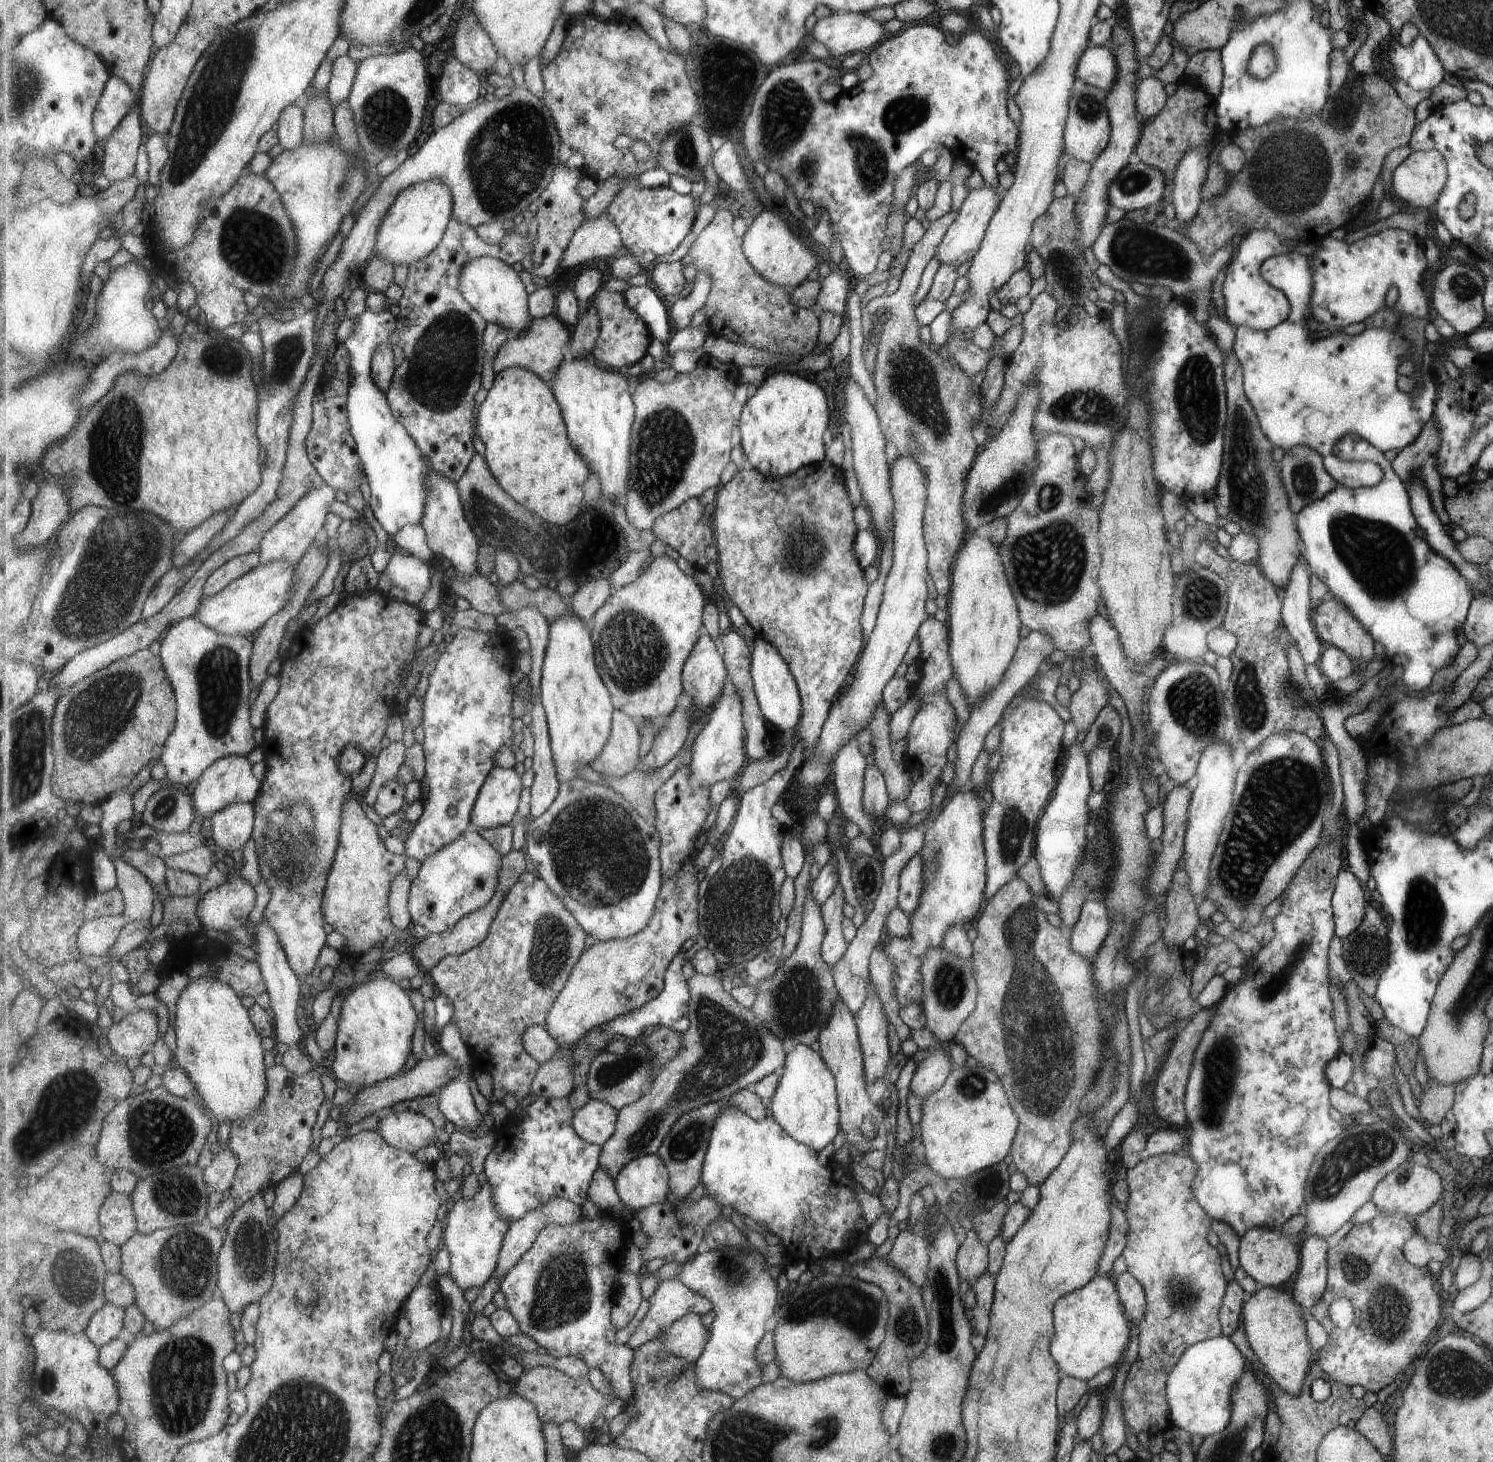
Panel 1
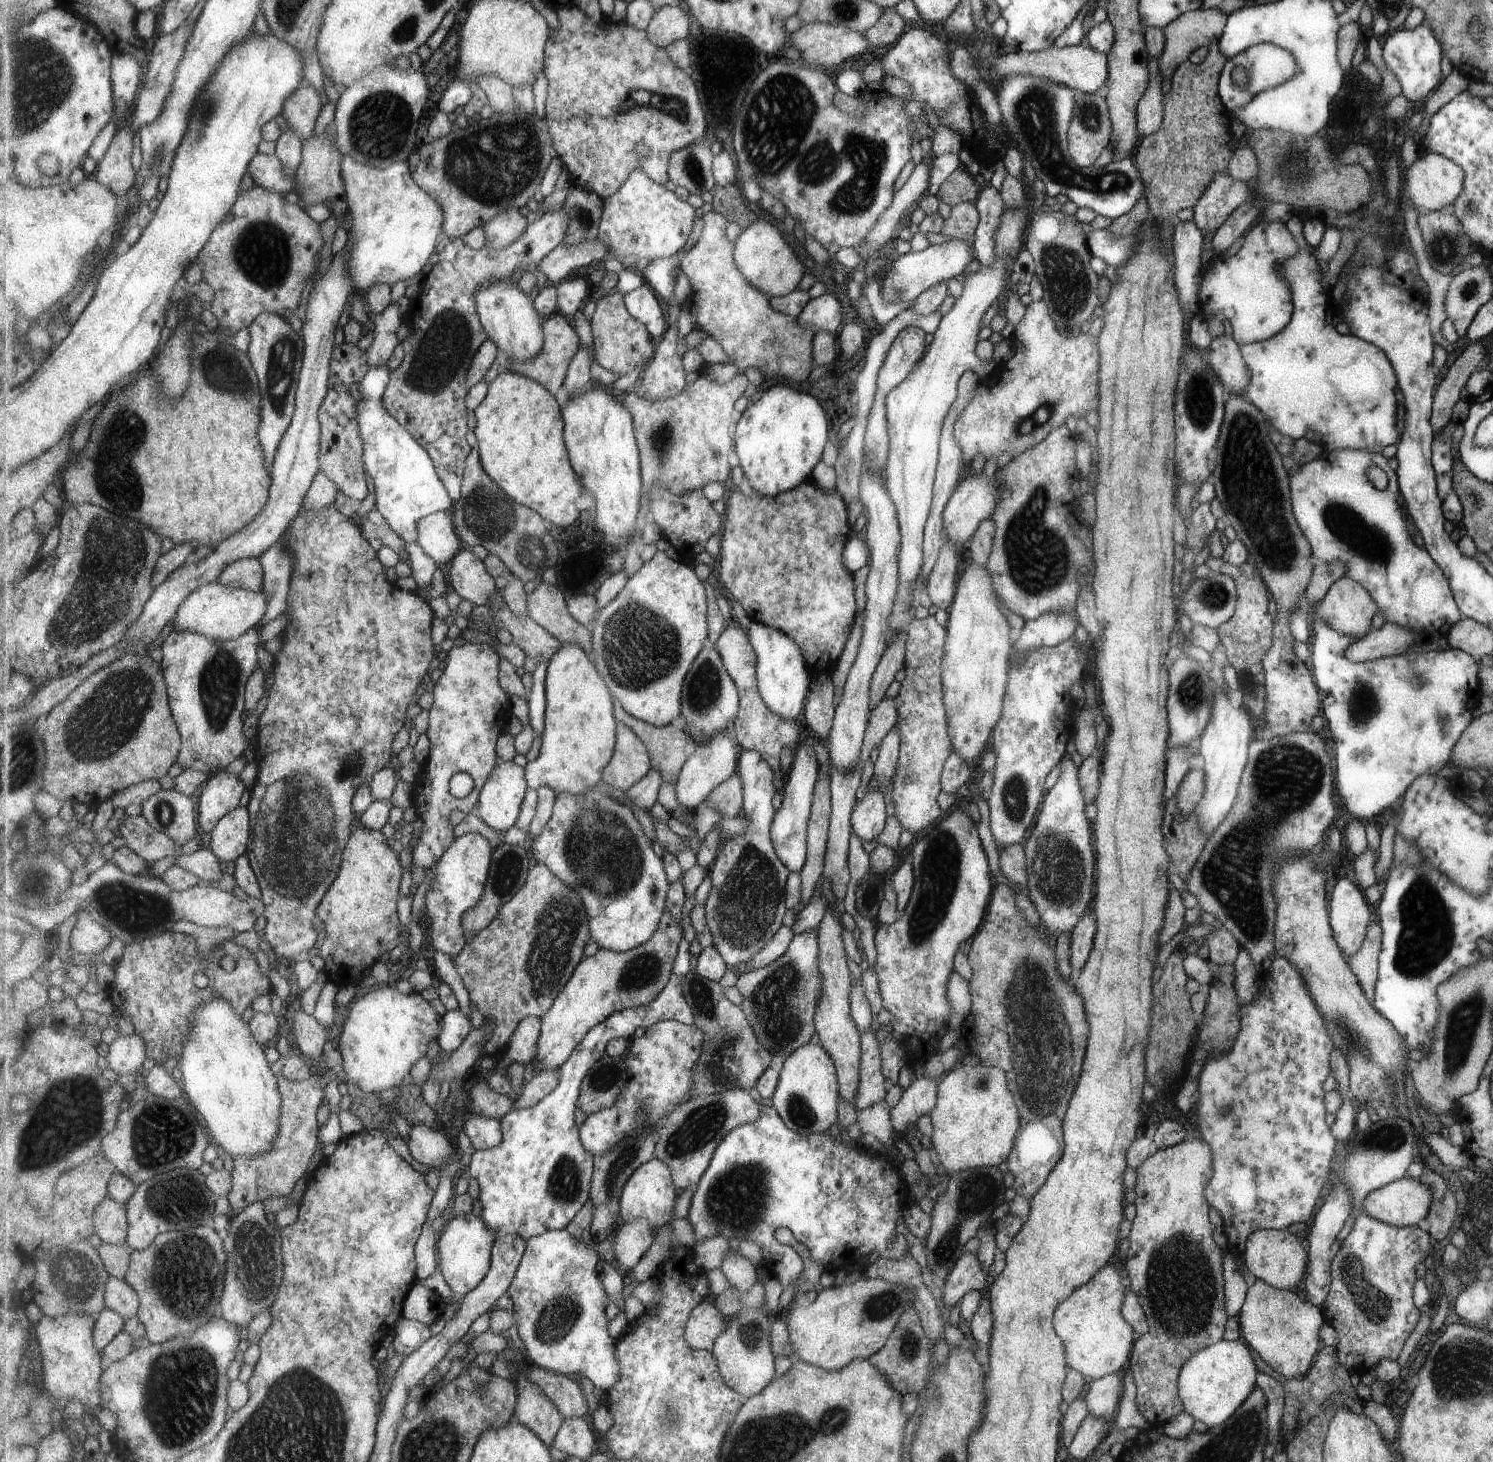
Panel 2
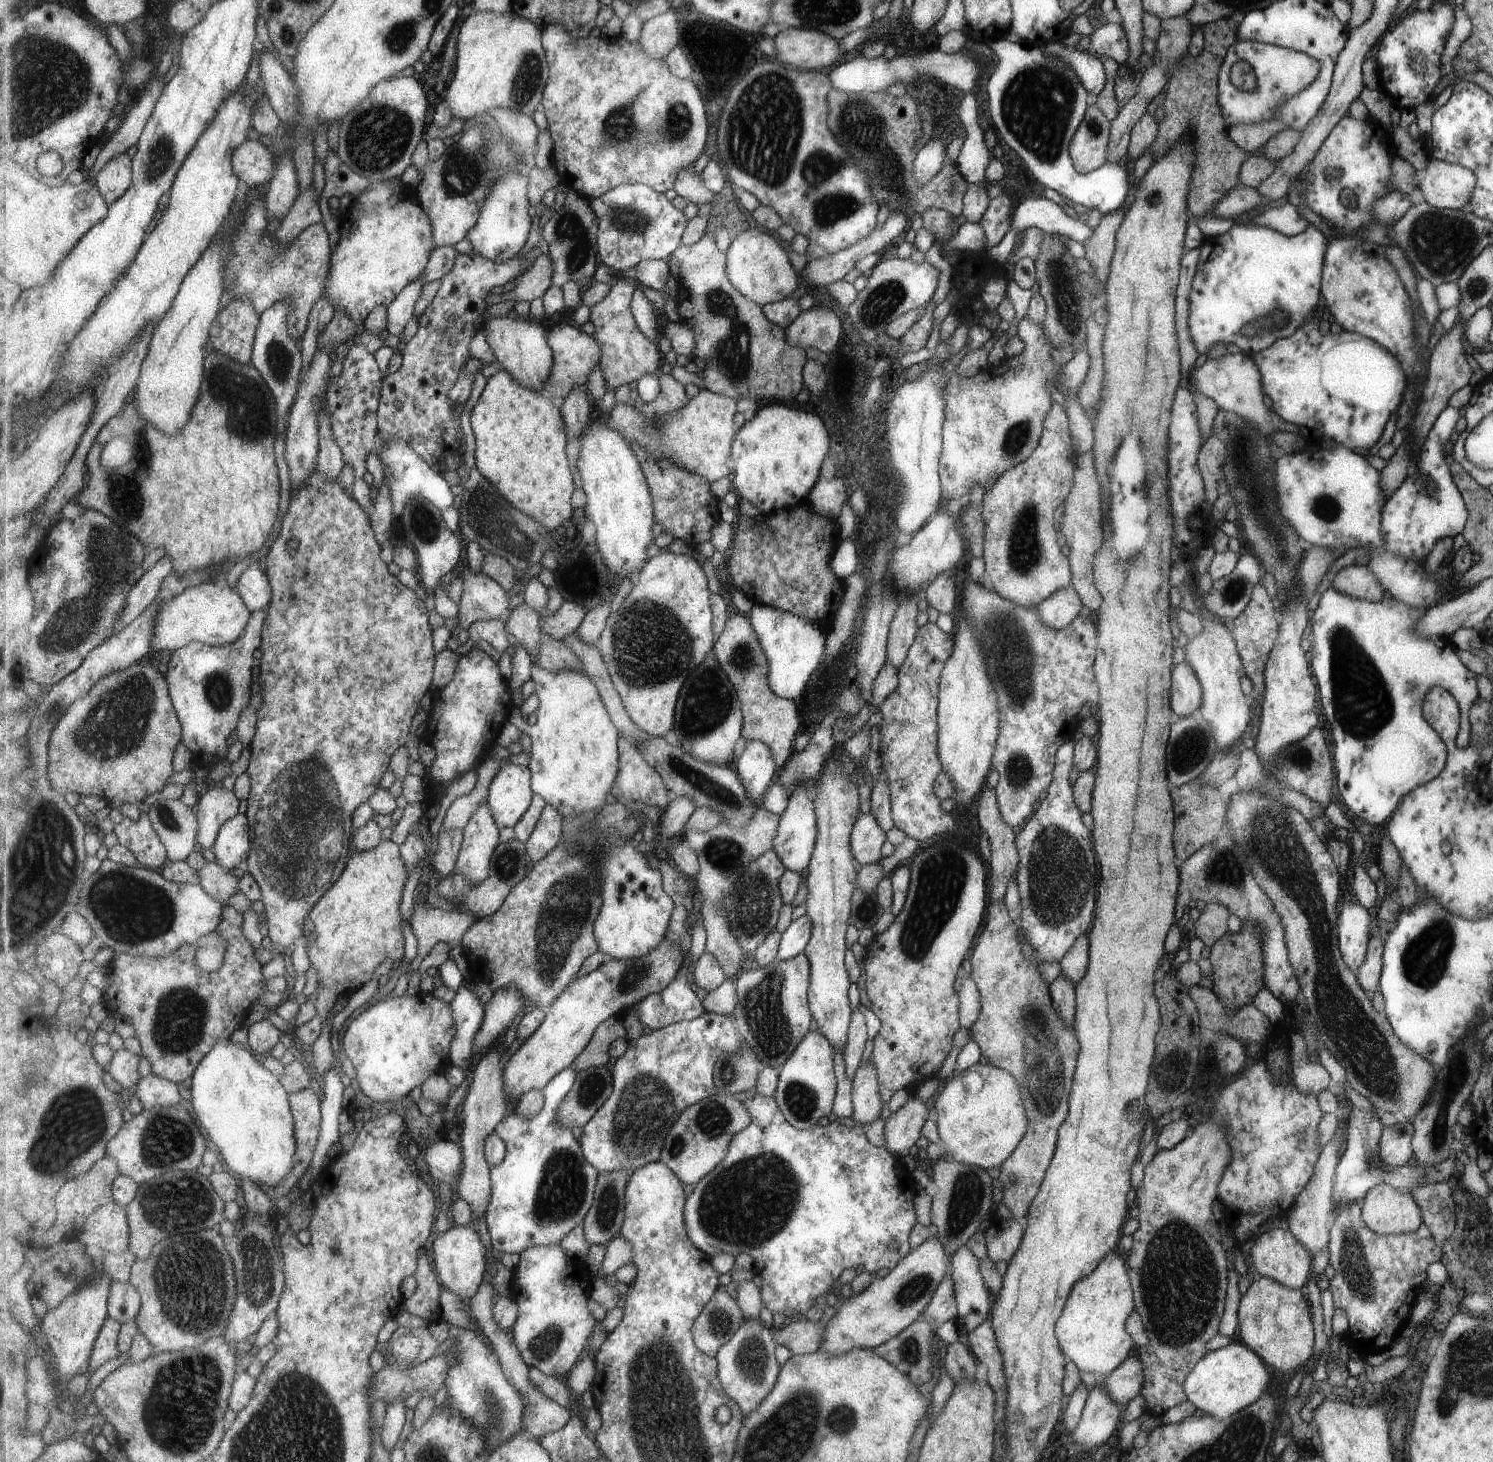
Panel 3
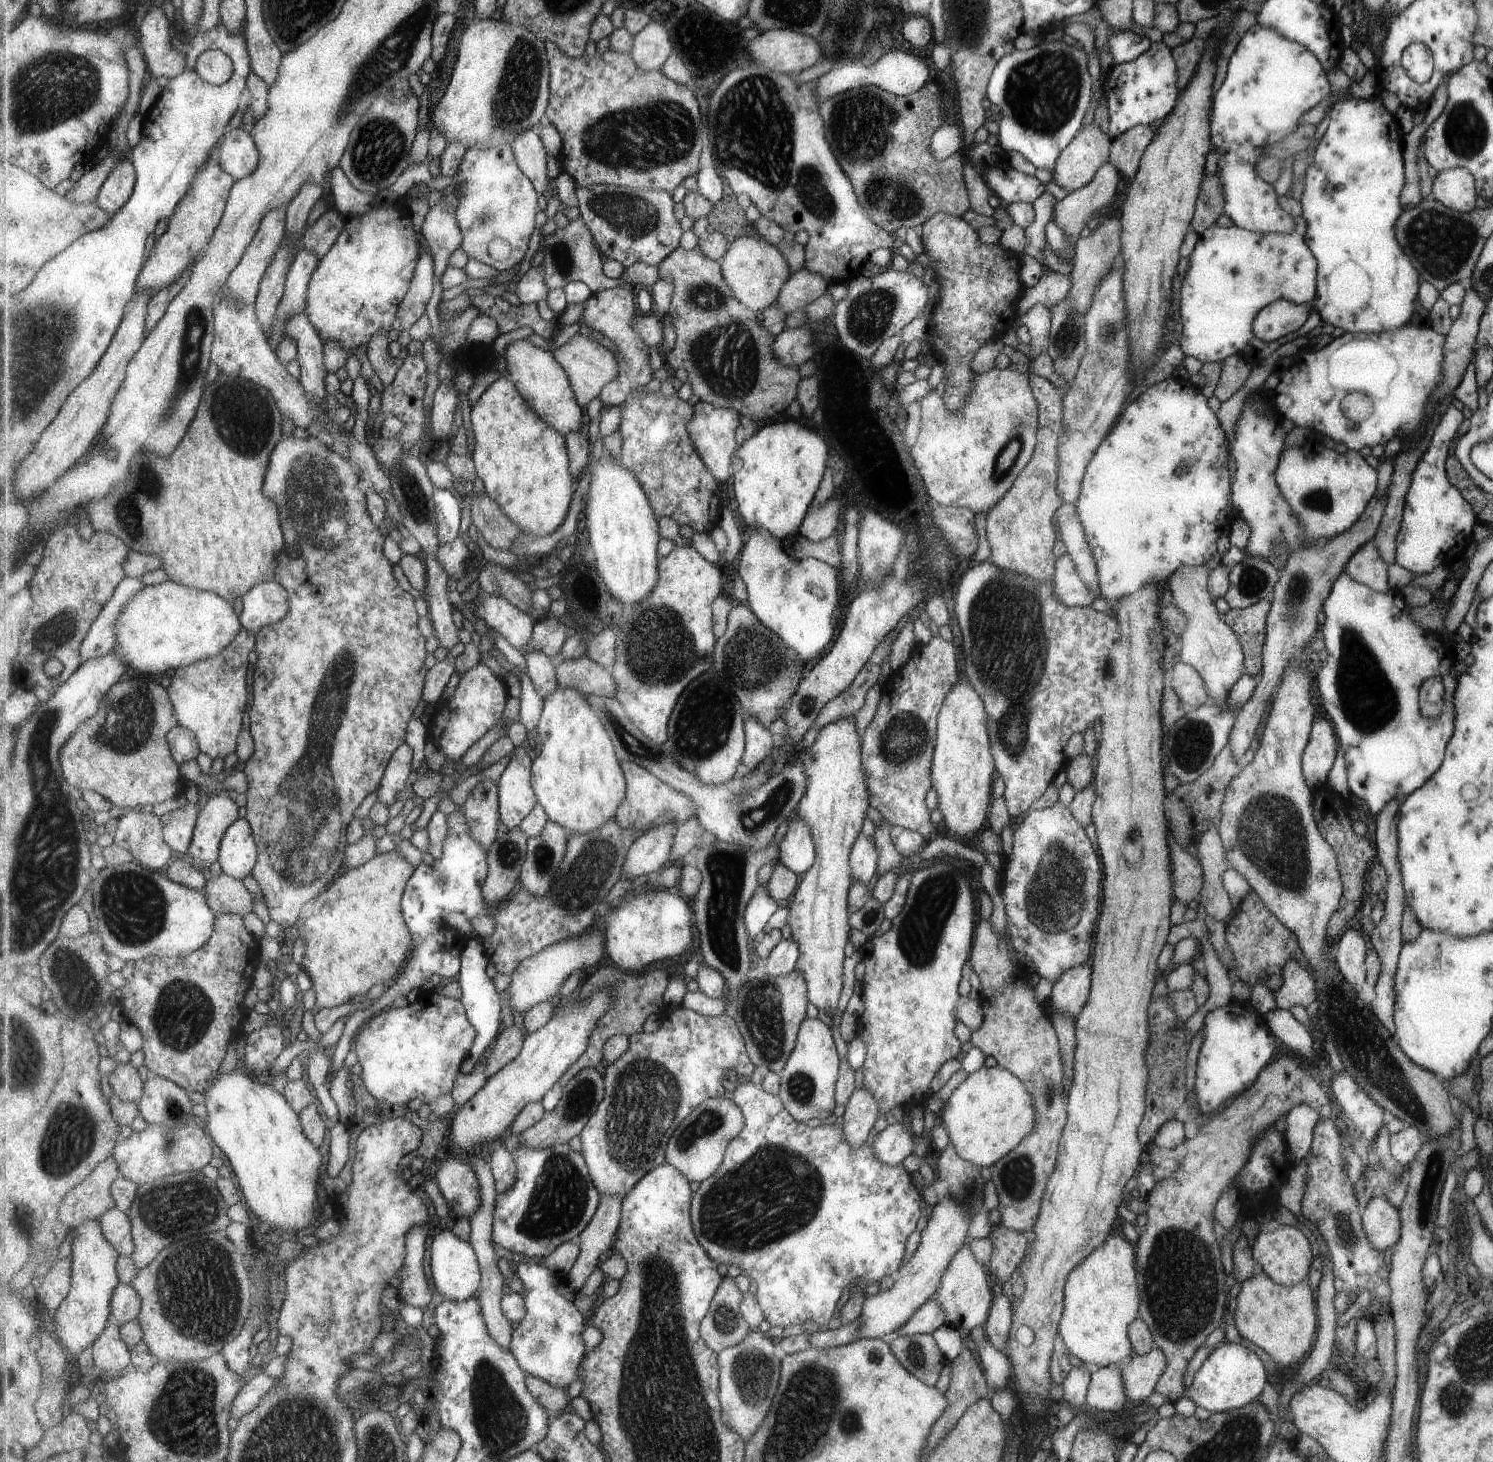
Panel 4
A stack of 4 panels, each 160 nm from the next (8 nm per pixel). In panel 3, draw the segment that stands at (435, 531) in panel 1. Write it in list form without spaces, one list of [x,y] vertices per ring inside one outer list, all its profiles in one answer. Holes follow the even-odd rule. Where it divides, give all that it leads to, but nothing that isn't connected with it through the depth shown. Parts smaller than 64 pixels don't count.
[[[465,566],[459,575],[462,578],[464,589],[459,602],[459,615],[455,628],[451,631],[457,636],[461,630],[469,630],[471,624],[477,620],[501,619],[504,624],[513,616],[509,604],[509,593],[495,579],[485,573],[473,574]]]

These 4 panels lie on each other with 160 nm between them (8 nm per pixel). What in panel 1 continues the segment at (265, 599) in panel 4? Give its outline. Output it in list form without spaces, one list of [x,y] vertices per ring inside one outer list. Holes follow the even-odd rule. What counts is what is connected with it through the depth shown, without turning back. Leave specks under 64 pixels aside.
[[[259,549],[252,553],[239,555],[228,560],[223,566],[217,568],[207,579],[202,600],[205,597],[215,597],[226,586],[229,586],[233,581],[236,581],[250,570],[253,570],[261,562]]]

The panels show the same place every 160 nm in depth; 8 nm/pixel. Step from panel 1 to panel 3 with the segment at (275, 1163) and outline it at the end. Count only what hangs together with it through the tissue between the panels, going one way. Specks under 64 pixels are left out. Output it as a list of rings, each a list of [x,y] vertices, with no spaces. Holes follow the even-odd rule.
[[[314,1086],[290,1094],[292,1113],[296,1122],[296,1165],[276,1187],[257,1185],[274,1202],[286,1196],[311,1167],[316,1156],[316,1148],[322,1131],[322,1094]]]

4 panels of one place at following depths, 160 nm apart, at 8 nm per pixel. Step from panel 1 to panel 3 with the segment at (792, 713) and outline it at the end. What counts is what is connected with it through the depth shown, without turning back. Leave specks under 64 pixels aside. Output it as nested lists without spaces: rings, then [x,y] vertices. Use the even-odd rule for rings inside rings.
[[[759,601],[753,604],[749,615],[769,659],[771,688],[780,697],[796,700],[802,704],[814,677],[814,670],[822,667],[821,654],[827,640],[825,631],[800,614],[763,605]]]

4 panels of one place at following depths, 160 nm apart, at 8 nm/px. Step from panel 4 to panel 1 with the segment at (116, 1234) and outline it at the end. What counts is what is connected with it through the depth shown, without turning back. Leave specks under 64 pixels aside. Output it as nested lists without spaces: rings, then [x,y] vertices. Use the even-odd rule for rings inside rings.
[[[114,1190],[101,1207],[100,1221],[105,1240],[123,1246],[138,1232],[132,1197]]]

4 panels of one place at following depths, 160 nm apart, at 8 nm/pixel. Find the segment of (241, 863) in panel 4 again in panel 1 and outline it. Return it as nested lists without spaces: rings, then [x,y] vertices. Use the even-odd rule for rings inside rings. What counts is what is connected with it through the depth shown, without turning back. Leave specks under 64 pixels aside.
[[[235,803],[218,810],[211,818],[212,838],[227,854],[239,850],[252,839],[255,830],[254,803]]]

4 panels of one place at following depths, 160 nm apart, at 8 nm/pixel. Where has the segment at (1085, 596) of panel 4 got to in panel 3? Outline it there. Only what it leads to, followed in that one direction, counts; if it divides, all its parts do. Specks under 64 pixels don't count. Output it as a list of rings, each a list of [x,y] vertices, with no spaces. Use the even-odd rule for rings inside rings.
[[[1071,582],[1063,589],[1056,590],[1051,596],[1044,598],[1036,609],[1041,622],[1052,629],[1063,629],[1081,610],[1079,595],[1075,592]]]

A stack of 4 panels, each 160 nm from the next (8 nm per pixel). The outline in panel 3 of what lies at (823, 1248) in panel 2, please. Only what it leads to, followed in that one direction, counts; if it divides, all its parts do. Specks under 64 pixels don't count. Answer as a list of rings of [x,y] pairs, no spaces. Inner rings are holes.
[[[755,1092],[754,1095],[748,1096],[741,1102],[751,1114],[751,1124],[736,1134],[725,1160],[696,1184],[686,1202],[684,1213],[688,1235],[697,1248],[705,1251],[711,1258],[722,1252],[734,1255],[741,1254],[741,1252],[749,1254],[755,1260],[754,1272],[762,1278],[761,1289],[764,1306],[773,1314],[779,1313],[792,1318],[804,1317],[803,1314],[813,1306],[817,1296],[831,1292],[829,1288],[831,1288],[833,1280],[845,1268],[867,1271],[871,1274],[879,1268],[887,1268],[890,1271],[901,1258],[907,1256],[912,1249],[908,1241],[909,1232],[915,1226],[915,1212],[913,1212],[913,1204],[911,1204],[915,1188],[913,1188],[911,1178],[907,1176],[910,1172],[901,1166],[899,1158],[891,1155],[886,1148],[875,1148],[873,1144],[870,1144],[865,1139],[865,1130],[859,1125],[847,1127],[839,1123],[828,1123],[826,1126],[813,1125],[809,1128],[798,1129],[784,1117],[784,1111],[781,1110],[780,1103],[775,1097]],[[892,1240],[897,1244],[897,1247],[893,1249],[889,1248],[889,1242]]]

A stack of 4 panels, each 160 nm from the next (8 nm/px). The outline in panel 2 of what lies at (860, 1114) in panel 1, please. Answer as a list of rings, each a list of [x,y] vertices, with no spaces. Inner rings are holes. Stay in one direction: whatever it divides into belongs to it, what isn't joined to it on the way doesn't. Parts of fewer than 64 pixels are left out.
[[[826,908],[823,918],[817,926],[817,943],[819,944],[819,966],[824,976],[821,989],[820,1004],[815,1016],[816,1034],[819,1036],[821,1047],[827,1052],[832,1062],[836,1064],[837,1082],[840,1083],[840,1096],[845,1102],[856,1100],[857,1089],[860,1086],[860,1028],[849,1016],[849,970],[847,956],[841,944],[842,924],[839,924],[833,908]]]

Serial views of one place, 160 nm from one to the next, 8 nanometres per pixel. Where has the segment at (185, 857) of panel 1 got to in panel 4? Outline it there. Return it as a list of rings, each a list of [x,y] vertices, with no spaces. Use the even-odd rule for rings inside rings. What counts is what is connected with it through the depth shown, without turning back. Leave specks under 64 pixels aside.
[[[222,873],[218,878],[211,877],[204,890],[216,915],[233,913],[245,916],[254,912],[254,896],[242,880]]]

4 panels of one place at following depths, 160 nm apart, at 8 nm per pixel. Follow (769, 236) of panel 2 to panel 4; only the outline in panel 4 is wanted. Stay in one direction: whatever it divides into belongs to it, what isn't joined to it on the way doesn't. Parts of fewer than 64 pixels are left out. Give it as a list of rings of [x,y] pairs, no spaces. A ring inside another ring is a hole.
[[[738,238],[730,245],[721,261],[722,273],[729,286],[732,286],[737,300],[757,313],[776,303],[781,289],[793,275],[788,260],[779,247],[763,238]]]

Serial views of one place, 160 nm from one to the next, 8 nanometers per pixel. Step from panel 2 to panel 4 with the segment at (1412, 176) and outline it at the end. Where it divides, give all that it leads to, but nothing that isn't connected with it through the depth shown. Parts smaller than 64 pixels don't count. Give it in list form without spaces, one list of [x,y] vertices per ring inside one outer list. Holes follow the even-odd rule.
[[[1463,167],[1448,168],[1439,171],[1431,185],[1432,199],[1450,209],[1464,213],[1475,209],[1475,179]]]

